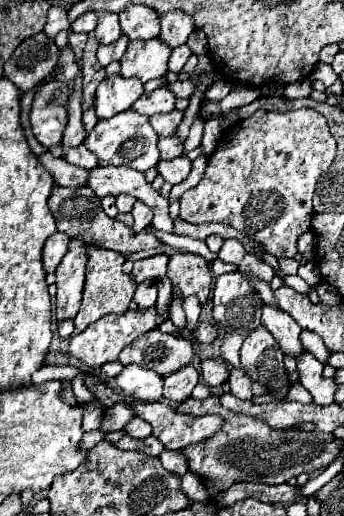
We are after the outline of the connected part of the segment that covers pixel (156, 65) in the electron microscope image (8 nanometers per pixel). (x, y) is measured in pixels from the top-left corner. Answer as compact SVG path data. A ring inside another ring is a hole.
M159 39L149 41L131 41L123 59L121 59L121 75L137 77L143 83L155 77L163 77L169 73L169 55L171 49L165 49Z

